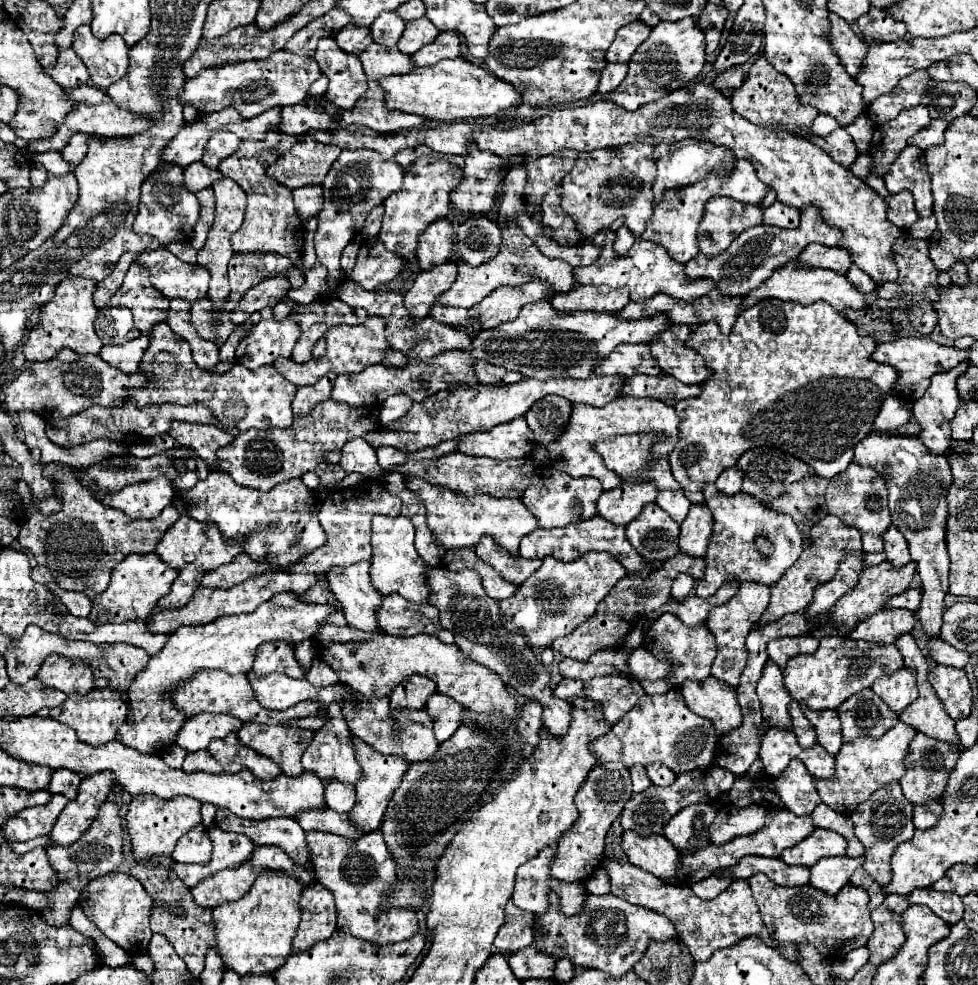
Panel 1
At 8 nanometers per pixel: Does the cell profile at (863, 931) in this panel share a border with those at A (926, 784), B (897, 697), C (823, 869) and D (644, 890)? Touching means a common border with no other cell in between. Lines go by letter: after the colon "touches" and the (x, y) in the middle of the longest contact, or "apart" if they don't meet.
A: apart
B: apart
C: touches (825, 892)
D: touches (762, 917)

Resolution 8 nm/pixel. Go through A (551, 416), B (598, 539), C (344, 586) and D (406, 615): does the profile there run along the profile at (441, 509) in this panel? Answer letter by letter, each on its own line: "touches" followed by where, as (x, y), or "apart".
A: apart
B: touches (522, 539)
C: apart
D: apart

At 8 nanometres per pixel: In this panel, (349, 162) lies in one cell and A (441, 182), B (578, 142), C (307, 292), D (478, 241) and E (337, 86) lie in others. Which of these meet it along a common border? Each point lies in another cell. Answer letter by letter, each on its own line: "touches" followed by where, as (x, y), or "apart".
A: touches (398, 189)
B: touches (372, 150)
C: touches (328, 274)
D: apart
E: apart

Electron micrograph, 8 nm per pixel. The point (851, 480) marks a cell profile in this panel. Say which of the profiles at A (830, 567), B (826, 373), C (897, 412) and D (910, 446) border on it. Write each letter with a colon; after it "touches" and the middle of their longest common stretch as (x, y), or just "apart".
A: touches (845, 523)
B: touches (839, 472)
C: apart
D: touches (878, 472)

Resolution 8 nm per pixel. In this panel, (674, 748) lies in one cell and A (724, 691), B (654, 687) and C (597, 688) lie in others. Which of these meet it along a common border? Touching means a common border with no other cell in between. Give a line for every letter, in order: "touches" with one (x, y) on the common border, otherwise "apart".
A: touches (698, 714)
B: touches (658, 694)
C: touches (630, 709)

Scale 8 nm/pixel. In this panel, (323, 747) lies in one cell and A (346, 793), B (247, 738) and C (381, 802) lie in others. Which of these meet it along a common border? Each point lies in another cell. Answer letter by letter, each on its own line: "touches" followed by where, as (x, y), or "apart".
A: touches (339, 782)
B: touches (304, 752)
C: touches (356, 759)

